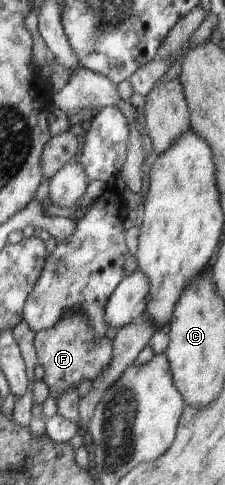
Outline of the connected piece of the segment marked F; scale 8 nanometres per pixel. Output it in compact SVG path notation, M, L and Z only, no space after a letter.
M80 310L66 312L60 322L56 322L50 330L36 332L33 338L37 364L44 370L50 396L58 400L58 396L66 390L77 390L84 380L95 381L108 370L112 360L113 340L104 336L96 338L90 327L88 318Z

